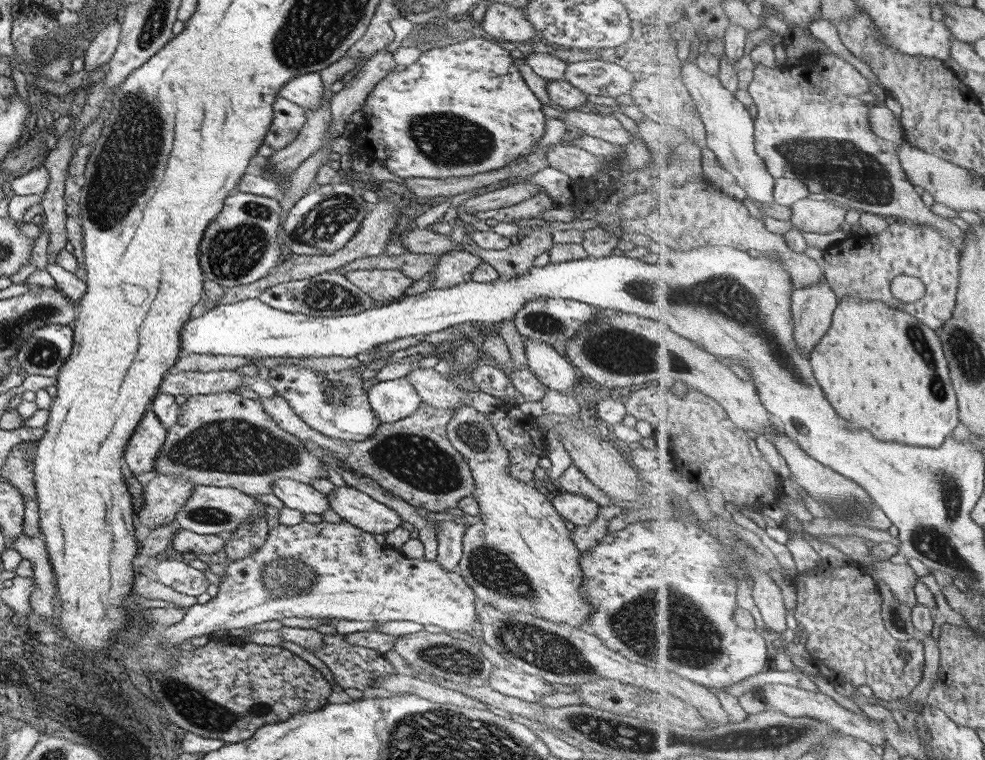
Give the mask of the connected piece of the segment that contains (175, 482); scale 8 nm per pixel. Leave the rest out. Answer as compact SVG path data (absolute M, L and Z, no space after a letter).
M157 474L142 489L143 504L134 514L137 524L153 530L169 524L176 512L187 504L187 497L195 484L190 480L172 474Z

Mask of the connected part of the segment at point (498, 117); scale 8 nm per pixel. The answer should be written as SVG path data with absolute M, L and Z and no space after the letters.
M483 38L422 49L415 62L404 70L388 71L366 96L360 106L364 121L353 134L355 152L376 160L402 179L471 176L516 162L541 138L546 119L541 112L542 105L521 79L517 65L518 61L507 50Z

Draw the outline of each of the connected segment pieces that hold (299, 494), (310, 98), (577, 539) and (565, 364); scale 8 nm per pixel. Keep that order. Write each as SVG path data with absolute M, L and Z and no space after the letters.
M288 478L275 479L270 484L273 496L281 500L285 508L298 510L303 514L319 515L328 508L324 494L313 489L311 485Z
M306 72L290 78L281 88L278 95L297 104L305 112L316 109L322 99L323 86L318 72Z
M615 505L599 507L593 522L586 525L575 525L570 533L571 540L575 548L579 551L588 551L598 540L607 533L606 526L608 521L615 517Z
M524 339L524 357L529 372L546 388L568 392L574 397L575 374L566 357L560 356L550 344Z

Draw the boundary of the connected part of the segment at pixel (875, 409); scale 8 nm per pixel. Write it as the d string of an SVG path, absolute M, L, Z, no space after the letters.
M859 296L840 300L831 328L809 356L819 384L825 388L829 400L833 400L837 412L851 424L848 427L852 431L869 429L882 441L939 448L961 421L960 400L939 331L928 324L921 324L916 316L908 312L887 306L885 302L863 300Z

